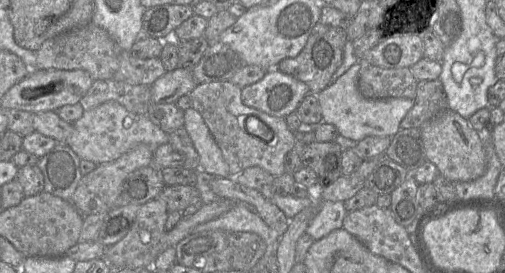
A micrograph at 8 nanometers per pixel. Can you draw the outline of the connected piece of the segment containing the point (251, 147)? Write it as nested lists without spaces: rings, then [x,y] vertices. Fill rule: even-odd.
[[[219,81],[197,84],[189,95],[192,107],[200,113],[218,144],[229,166],[231,177],[236,177],[246,168],[253,166],[264,169],[273,177],[279,177],[285,173],[284,160],[294,147],[295,134],[289,129],[283,117],[272,116],[246,106],[242,102],[241,91],[242,88],[231,81]],[[249,116],[259,118],[273,131],[273,138],[270,141],[266,142],[246,131],[245,122]]]

